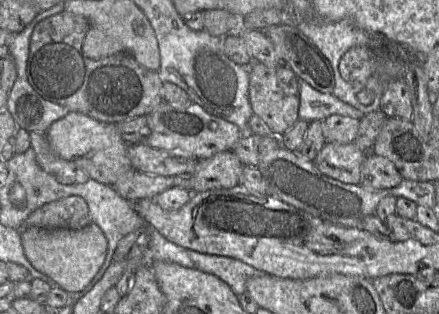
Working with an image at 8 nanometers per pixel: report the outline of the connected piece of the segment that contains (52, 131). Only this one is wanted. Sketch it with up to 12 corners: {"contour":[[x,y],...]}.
{"contour":[[79,112],[46,135],[56,155],[113,186],[133,169],[117,124]]}

